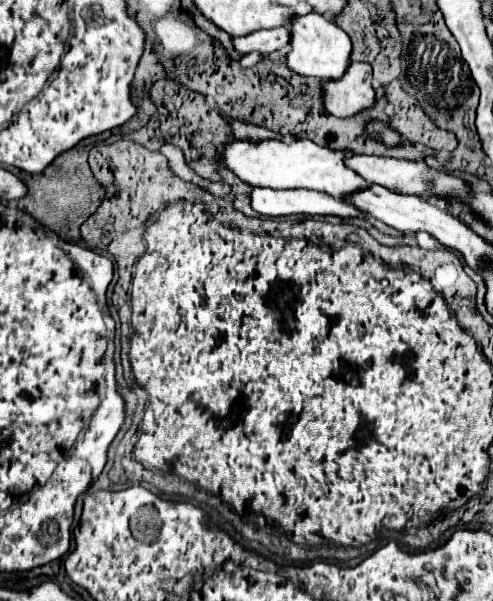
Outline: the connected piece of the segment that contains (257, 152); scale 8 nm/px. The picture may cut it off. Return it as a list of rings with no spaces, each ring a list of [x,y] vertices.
[[[309,139],[301,141],[263,141],[263,143],[249,143],[249,141],[233,141],[223,147],[221,161],[243,181],[253,187],[271,187],[271,189],[313,189],[333,195],[335,199],[349,197],[357,191],[369,189],[369,183],[355,173],[351,167],[345,165],[353,151],[349,149],[329,149],[321,147]]]

